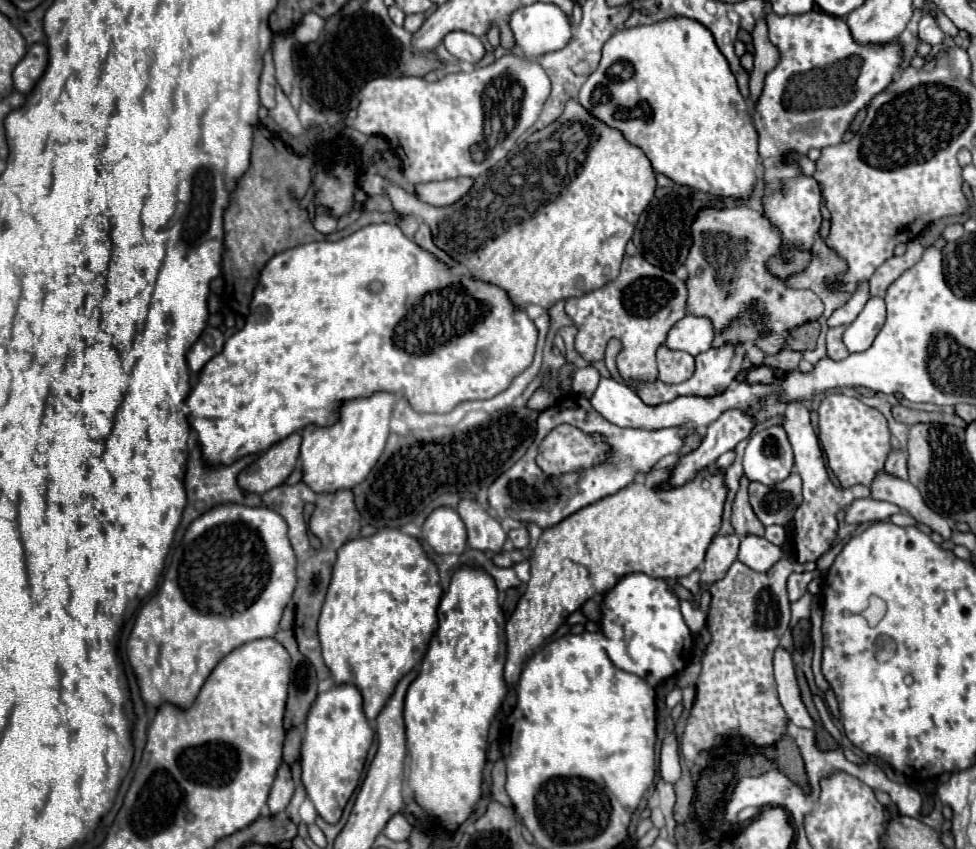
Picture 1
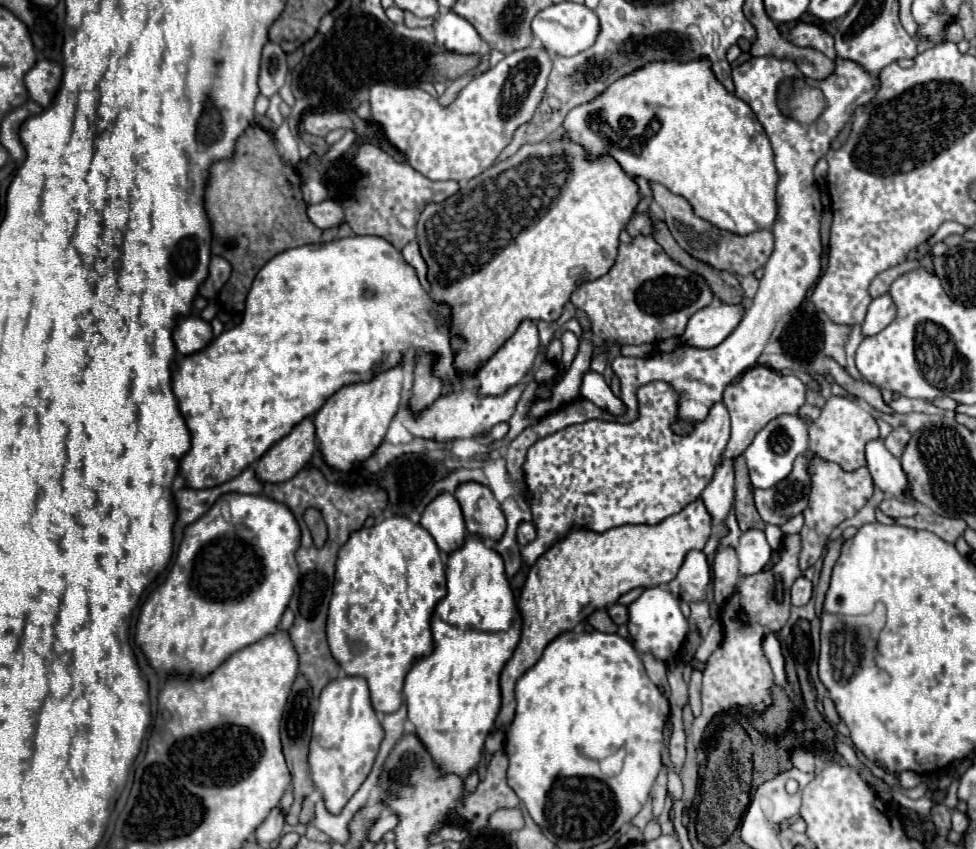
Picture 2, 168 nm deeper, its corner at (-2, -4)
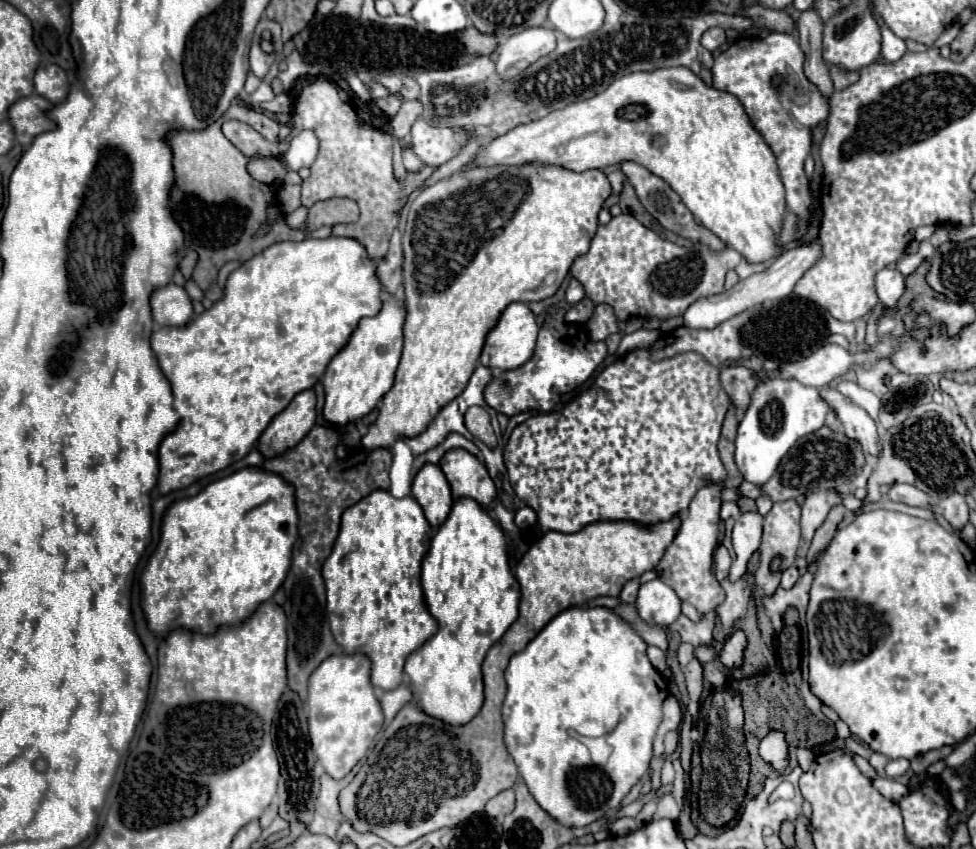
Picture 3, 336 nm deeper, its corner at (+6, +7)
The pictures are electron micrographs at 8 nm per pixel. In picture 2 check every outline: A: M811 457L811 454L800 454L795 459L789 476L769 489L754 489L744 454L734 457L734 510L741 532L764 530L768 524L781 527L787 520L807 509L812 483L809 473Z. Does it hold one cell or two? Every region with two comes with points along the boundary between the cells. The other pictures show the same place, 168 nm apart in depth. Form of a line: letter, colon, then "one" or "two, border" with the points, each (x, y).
A: two, border (754, 489), (753, 503), (758, 515), (766, 524)

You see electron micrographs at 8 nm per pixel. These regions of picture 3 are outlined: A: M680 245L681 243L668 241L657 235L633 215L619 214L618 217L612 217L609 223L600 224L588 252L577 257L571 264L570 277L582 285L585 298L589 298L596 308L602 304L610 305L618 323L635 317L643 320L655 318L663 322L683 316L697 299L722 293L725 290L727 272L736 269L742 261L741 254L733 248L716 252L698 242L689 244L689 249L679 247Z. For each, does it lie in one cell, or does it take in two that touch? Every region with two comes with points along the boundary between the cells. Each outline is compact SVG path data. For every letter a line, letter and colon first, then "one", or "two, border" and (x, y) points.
A: one

